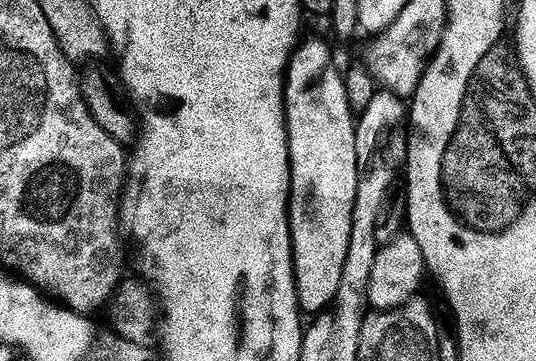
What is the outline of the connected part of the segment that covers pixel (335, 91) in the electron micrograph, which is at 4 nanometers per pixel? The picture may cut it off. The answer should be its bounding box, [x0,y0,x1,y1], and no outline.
[285,38,355,316]

